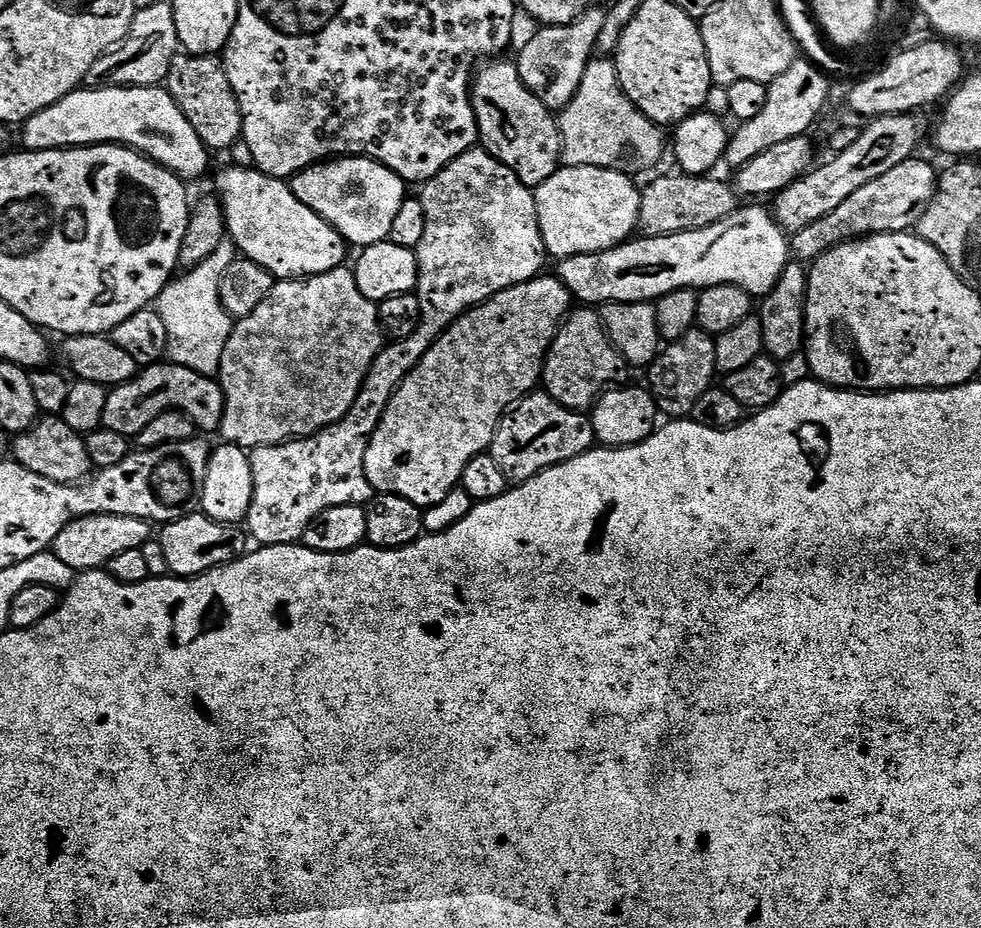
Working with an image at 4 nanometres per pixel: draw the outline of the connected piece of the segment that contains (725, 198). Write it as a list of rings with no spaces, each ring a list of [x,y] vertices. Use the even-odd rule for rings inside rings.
[[[715,175],[660,176],[648,185],[643,185],[640,194],[640,223],[645,236],[665,236],[690,230],[702,230],[722,222],[741,207],[742,200],[735,187],[724,180],[715,180]],[[644,228],[644,229],[643,229]]]

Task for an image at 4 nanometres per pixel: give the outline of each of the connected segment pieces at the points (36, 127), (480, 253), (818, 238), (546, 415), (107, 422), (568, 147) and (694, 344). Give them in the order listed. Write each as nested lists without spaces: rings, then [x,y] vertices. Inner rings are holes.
[[[81,86],[76,91],[66,94],[54,106],[38,110],[22,125],[24,131],[23,147],[29,152],[45,152],[55,148],[90,148],[94,144],[122,144],[149,156],[156,164],[162,165],[185,182],[196,180],[208,168],[210,150],[194,134],[194,126],[186,122],[186,114],[178,110],[178,102],[168,93],[167,87],[155,88],[90,88]]]
[[[474,147],[469,152],[464,152],[458,158],[454,158],[454,162],[450,162],[434,179],[427,181],[423,185],[422,191],[424,193],[419,193],[418,198],[426,210],[426,234],[422,234],[422,242],[414,249],[418,258],[418,282],[416,283],[415,294],[422,302],[422,318],[420,319],[418,330],[414,334],[410,334],[410,338],[389,343],[378,354],[378,358],[372,363],[372,369],[370,369],[368,376],[364,379],[364,388],[358,394],[354,406],[344,415],[344,419],[339,420],[337,424],[332,424],[329,428],[322,429],[321,432],[315,432],[313,436],[304,436],[301,440],[289,440],[286,444],[275,444],[274,446],[262,446],[261,448],[251,449],[250,470],[254,474],[254,498],[248,511],[246,528],[257,545],[295,544],[303,541],[306,526],[310,526],[310,522],[318,514],[325,512],[327,508],[346,506],[347,504],[367,505],[374,495],[374,489],[366,478],[366,450],[370,446],[370,438],[374,434],[374,430],[378,430],[378,422],[382,422],[382,414],[386,414],[388,403],[392,401],[392,395],[396,392],[396,389],[418,367],[420,359],[426,354],[426,350],[430,350],[430,346],[434,346],[437,338],[443,332],[448,331],[449,326],[459,316],[463,316],[471,308],[477,308],[480,304],[484,304],[489,298],[496,296],[502,290],[513,288],[519,284],[525,284],[527,280],[534,280],[545,271],[544,260],[546,261],[548,251],[542,242],[542,230],[538,226],[538,210],[536,209],[536,197],[533,189],[527,188],[518,178],[518,174],[514,174],[514,170],[510,170],[505,164],[498,162],[498,158],[494,158],[489,152],[485,152],[483,147]]]
[[[920,159],[898,162],[894,170],[882,174],[882,178],[874,178],[874,182],[866,182],[862,190],[850,194],[850,198],[826,214],[826,218],[818,218],[818,222],[806,226],[806,230],[791,233],[791,255],[800,262],[814,262],[822,254],[840,244],[849,244],[851,240],[881,236],[887,232],[912,232],[926,212],[926,206],[930,206],[938,183],[938,168]]]
[[[533,390],[519,404],[504,413],[492,439],[490,455],[494,458],[494,462],[498,462],[502,474],[506,474],[506,478],[513,485],[519,486],[548,468],[565,464],[578,458],[583,452],[592,451],[595,444],[596,435],[592,421],[583,411],[562,406],[543,390]]]
[[[171,362],[149,364],[143,370],[137,371],[133,380],[125,384],[115,385],[109,391],[103,427],[114,430],[117,434],[135,438],[142,430],[146,430],[146,426],[150,426],[150,422],[154,422],[154,418],[158,418],[167,412],[183,412],[184,415],[194,421],[201,433],[219,433],[222,426],[222,418],[224,417],[224,391],[219,379],[203,376],[181,364]]]
[[[596,56],[588,61],[579,88],[561,109],[557,124],[563,138],[561,163],[567,168],[617,168],[628,151],[632,159],[641,163],[642,171],[650,172],[659,166],[668,152],[665,129],[646,118],[626,97],[618,82],[615,61],[608,56]]]
[[[697,326],[682,334],[682,338],[665,343],[656,355],[656,359],[648,365],[646,384],[653,398],[656,399],[657,409],[663,415],[665,412],[665,417],[691,417],[698,398],[702,398],[702,394],[706,394],[706,390],[713,387],[715,380],[712,379],[717,379],[718,376],[714,362],[715,345],[716,337]]]

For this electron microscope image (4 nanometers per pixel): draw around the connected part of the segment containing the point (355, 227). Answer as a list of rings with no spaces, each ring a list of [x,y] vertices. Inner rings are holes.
[[[363,154],[311,164],[292,177],[290,187],[302,203],[314,210],[314,214],[334,226],[345,242],[357,244],[360,250],[387,240],[394,217],[406,199],[406,182],[402,177]]]

